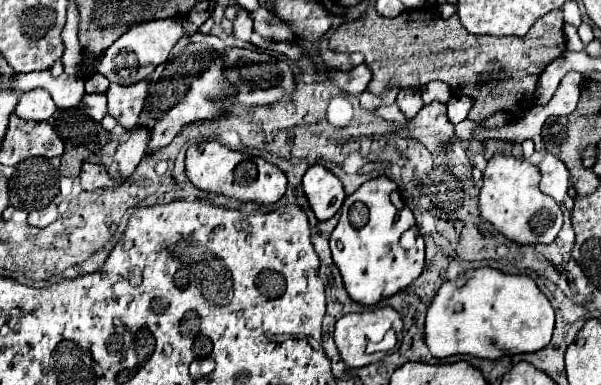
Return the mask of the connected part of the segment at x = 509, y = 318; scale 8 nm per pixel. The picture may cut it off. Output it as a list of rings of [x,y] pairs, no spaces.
[[[493,267],[471,269],[461,277],[465,279],[463,285],[445,281],[427,309],[425,345],[433,357],[473,355],[479,359],[499,359],[535,353],[549,345],[555,327],[555,311],[531,277],[509,275]]]

